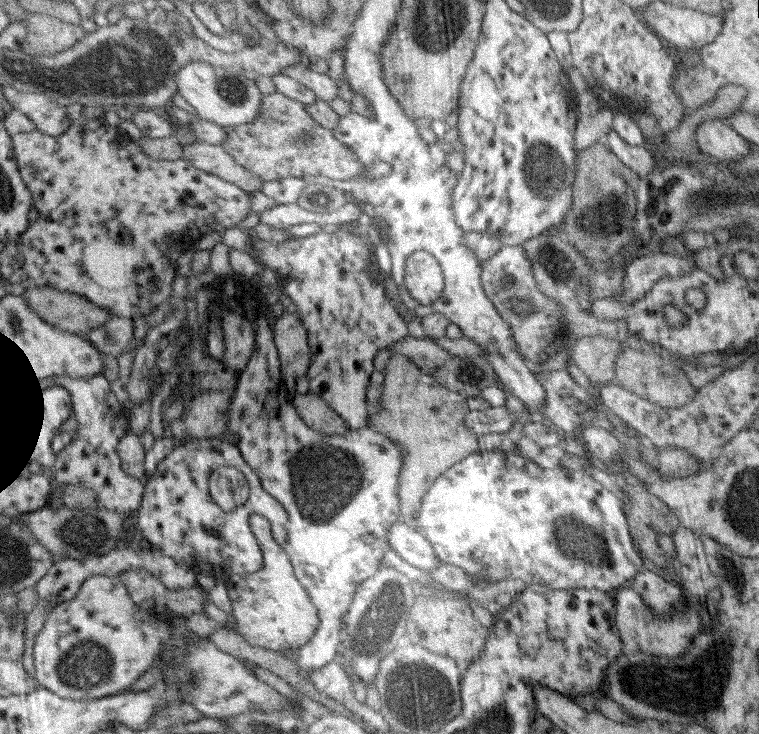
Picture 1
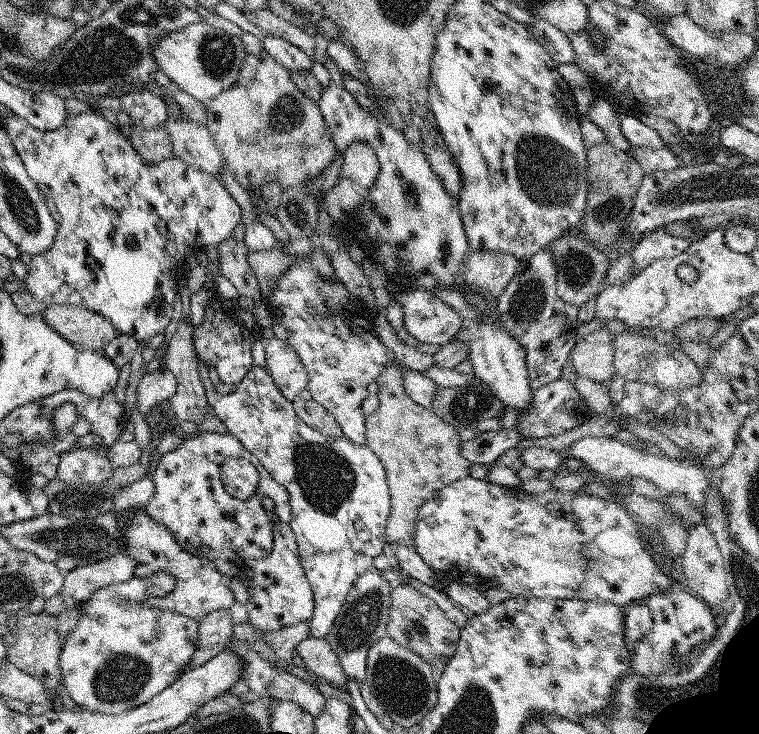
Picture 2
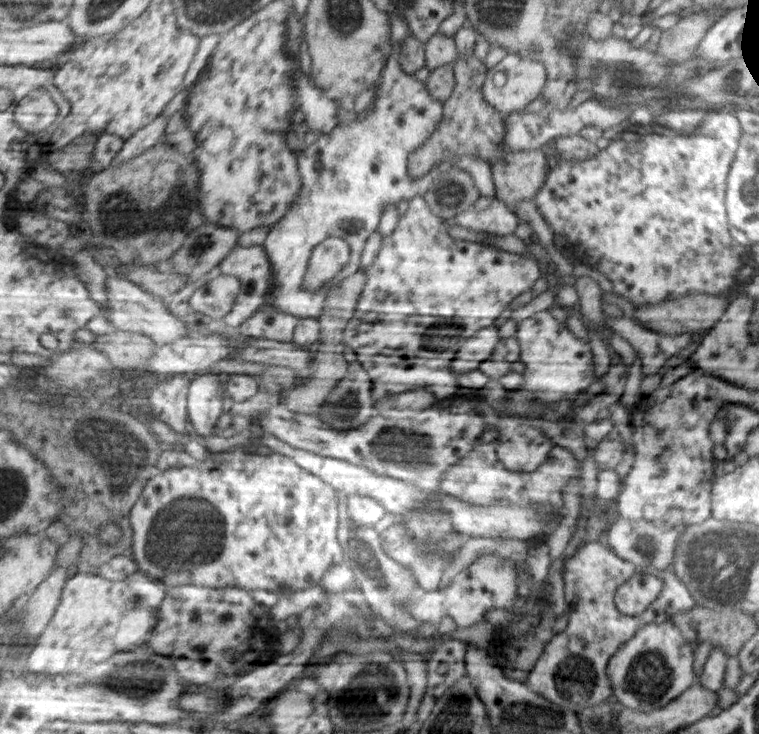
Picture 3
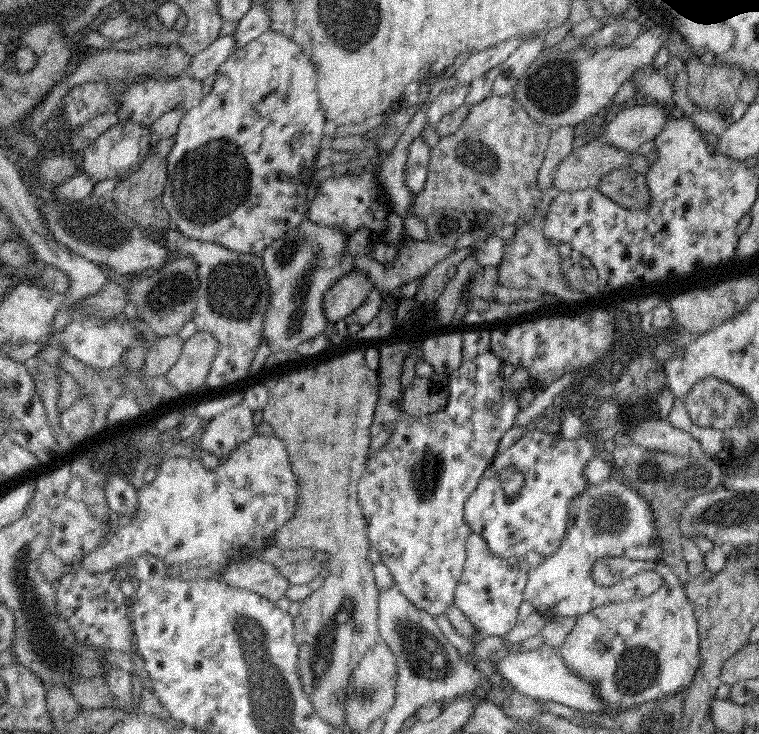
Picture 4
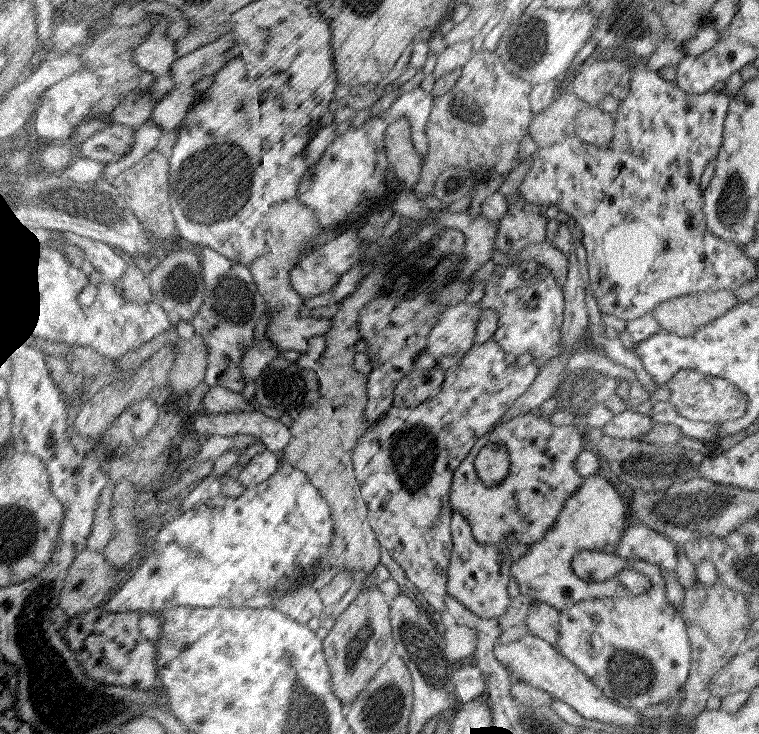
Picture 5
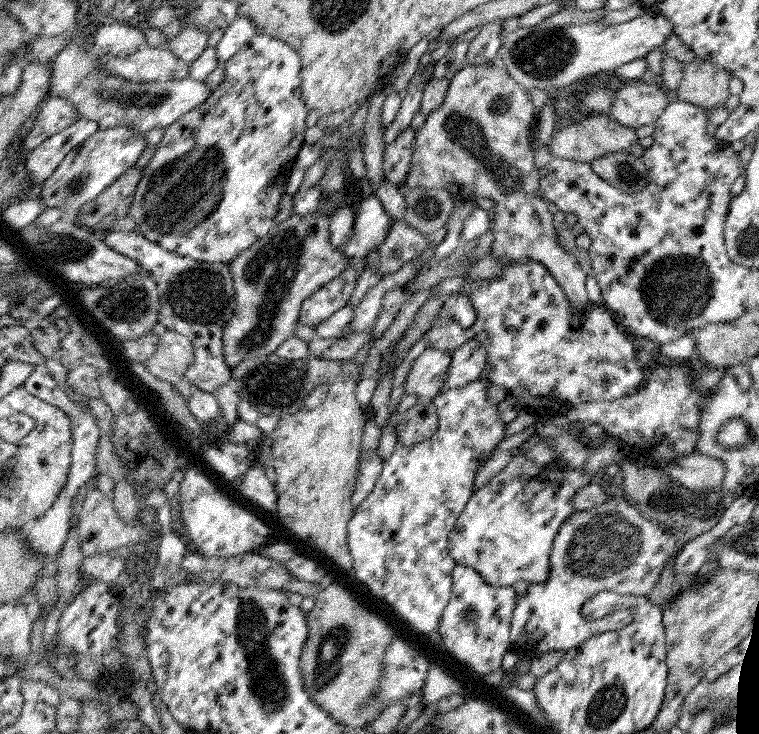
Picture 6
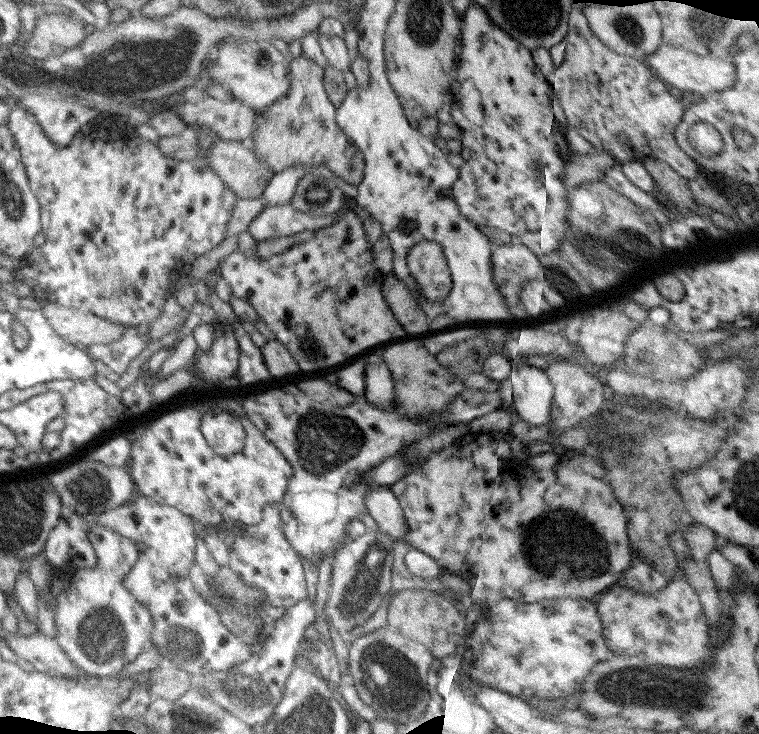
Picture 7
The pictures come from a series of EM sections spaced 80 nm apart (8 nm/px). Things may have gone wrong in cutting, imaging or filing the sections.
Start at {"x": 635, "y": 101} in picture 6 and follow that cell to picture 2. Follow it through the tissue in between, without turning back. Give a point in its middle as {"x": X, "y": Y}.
{"x": 144, "y": 109}

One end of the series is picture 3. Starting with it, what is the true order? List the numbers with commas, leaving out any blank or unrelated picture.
3, 7, 1, 2, 5, 4, 6

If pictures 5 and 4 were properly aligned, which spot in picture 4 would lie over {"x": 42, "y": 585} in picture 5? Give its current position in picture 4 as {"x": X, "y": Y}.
{"x": 29, "y": 530}

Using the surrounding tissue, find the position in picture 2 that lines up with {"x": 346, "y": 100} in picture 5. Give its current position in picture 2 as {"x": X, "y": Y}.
{"x": 416, "y": 118}

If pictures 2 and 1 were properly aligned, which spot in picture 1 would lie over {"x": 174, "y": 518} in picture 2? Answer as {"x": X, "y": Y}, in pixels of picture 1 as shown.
{"x": 165, "y": 526}

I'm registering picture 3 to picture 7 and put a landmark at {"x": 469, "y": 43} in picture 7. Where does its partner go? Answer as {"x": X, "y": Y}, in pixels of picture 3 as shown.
{"x": 291, "y": 22}

